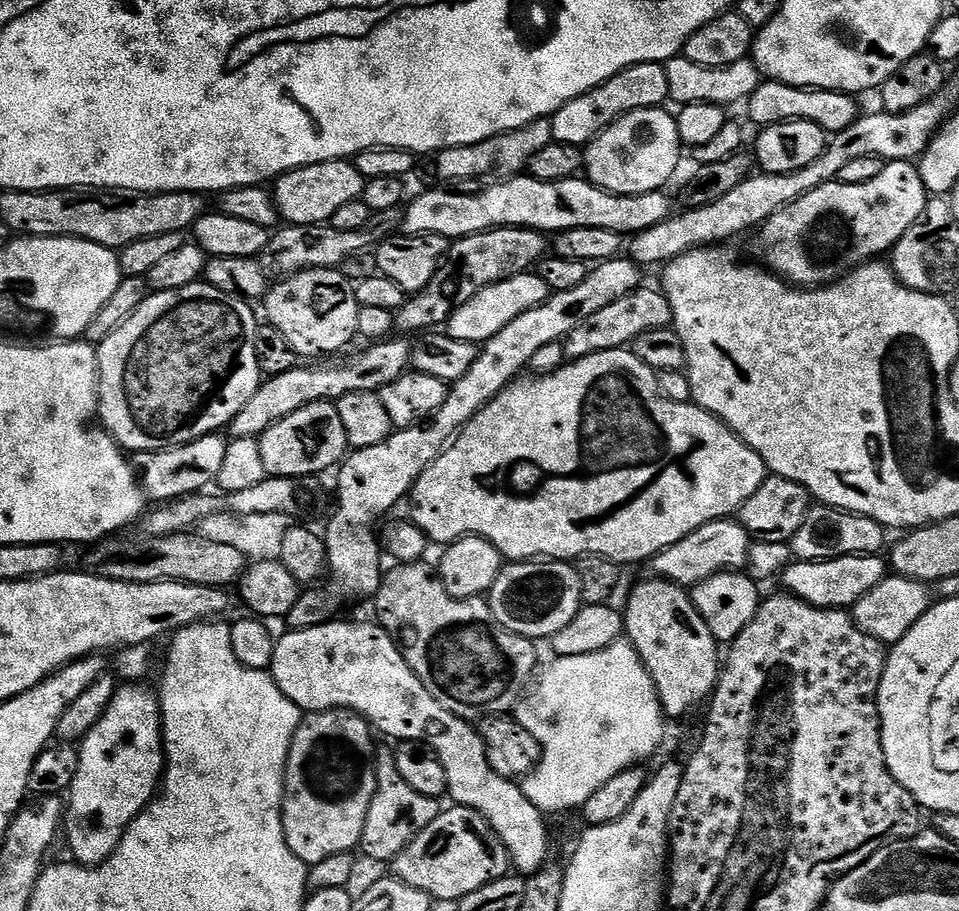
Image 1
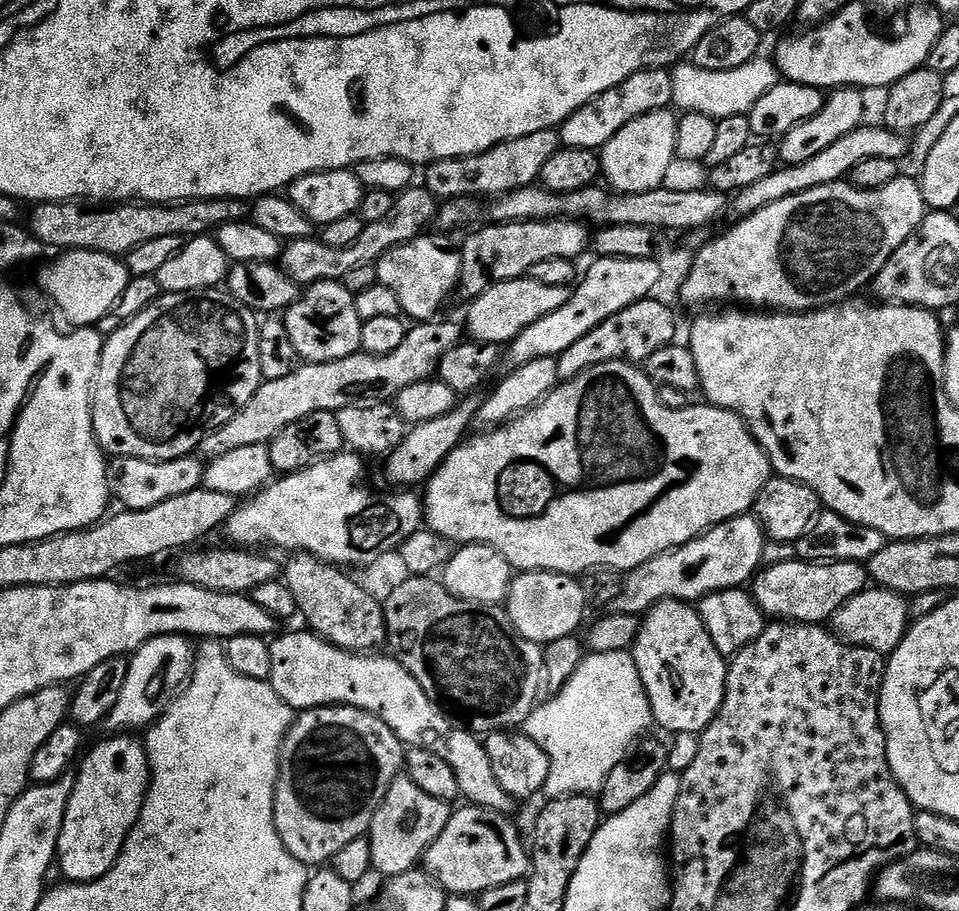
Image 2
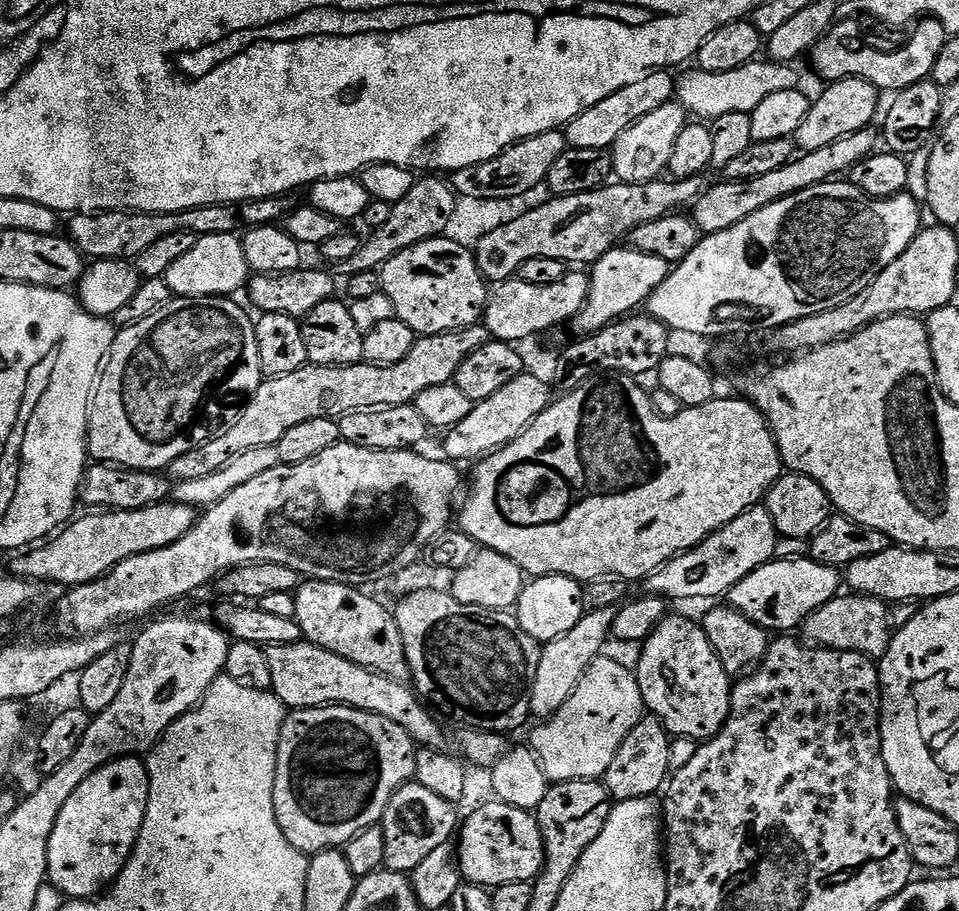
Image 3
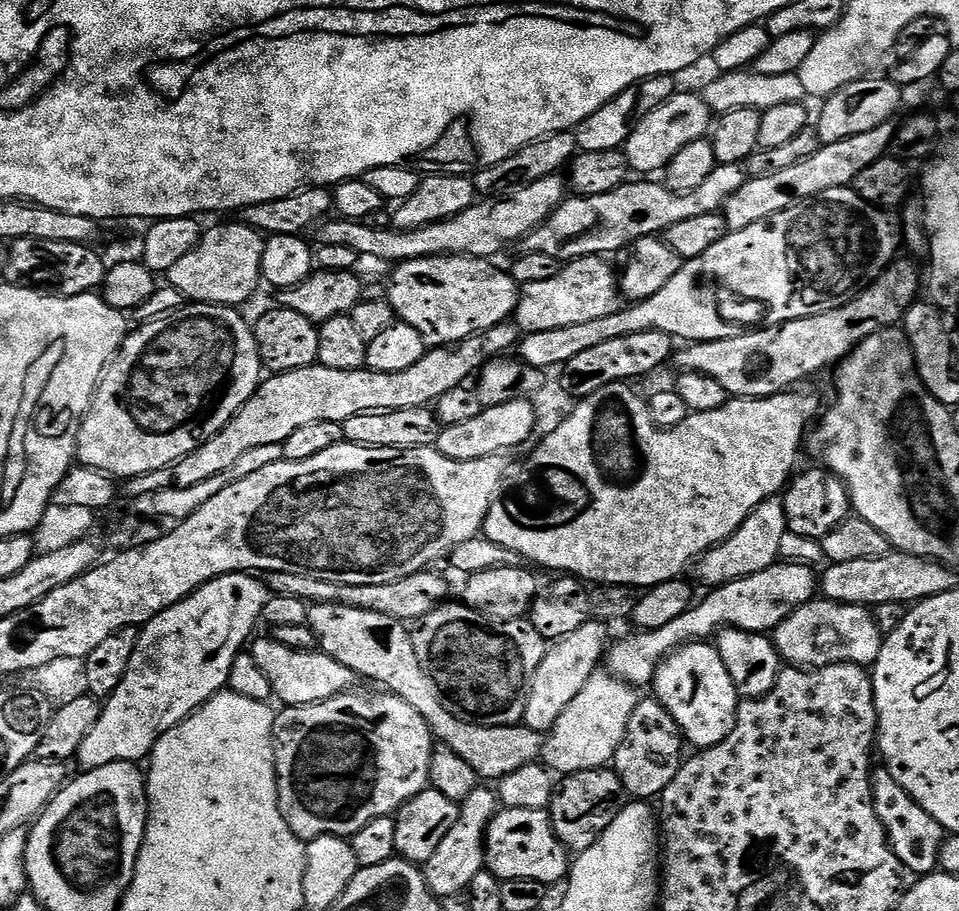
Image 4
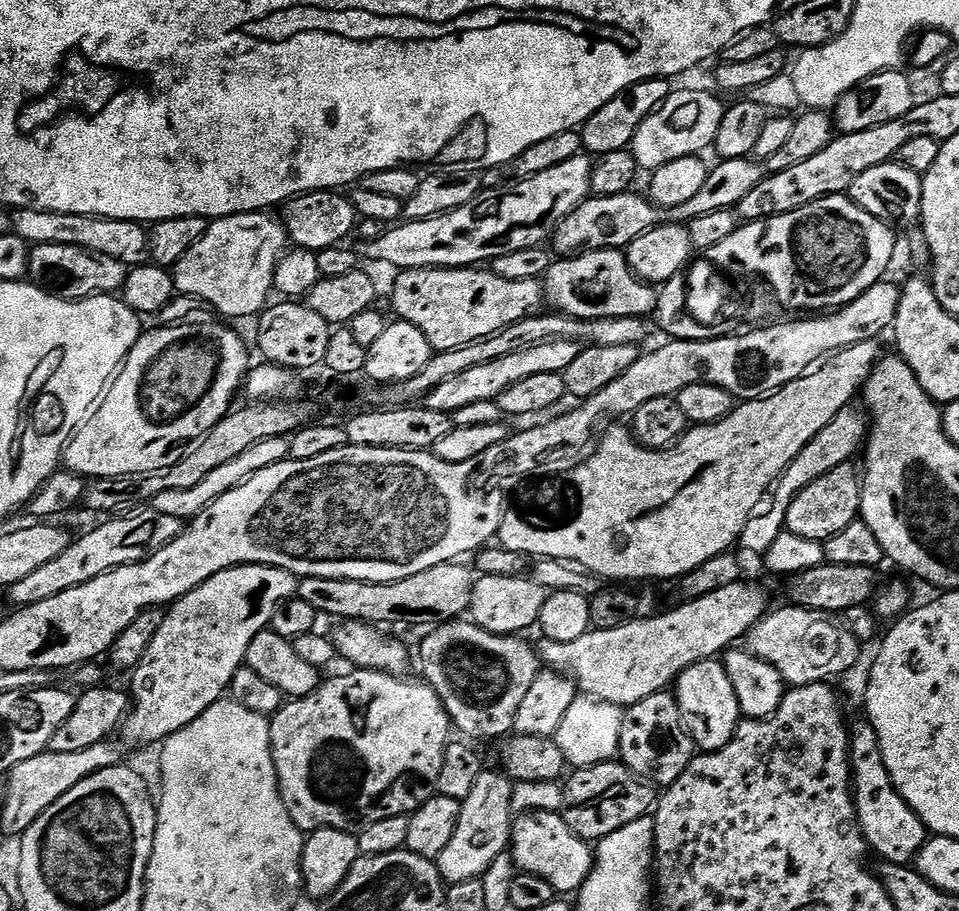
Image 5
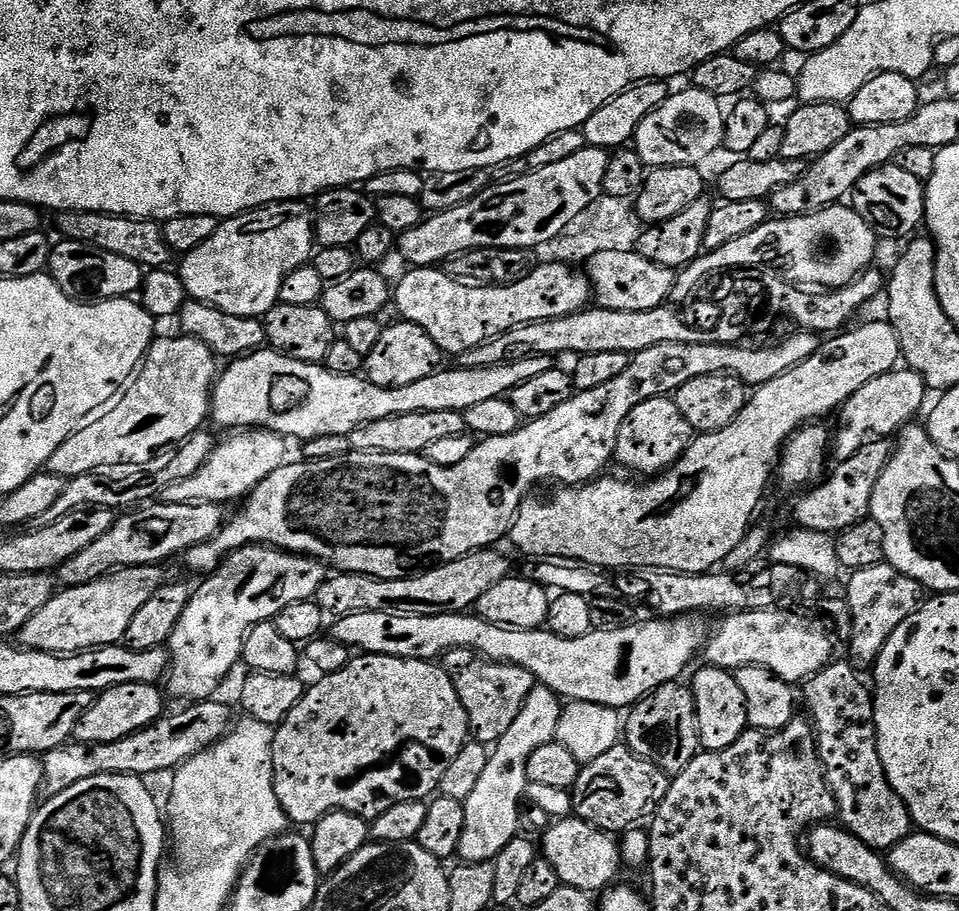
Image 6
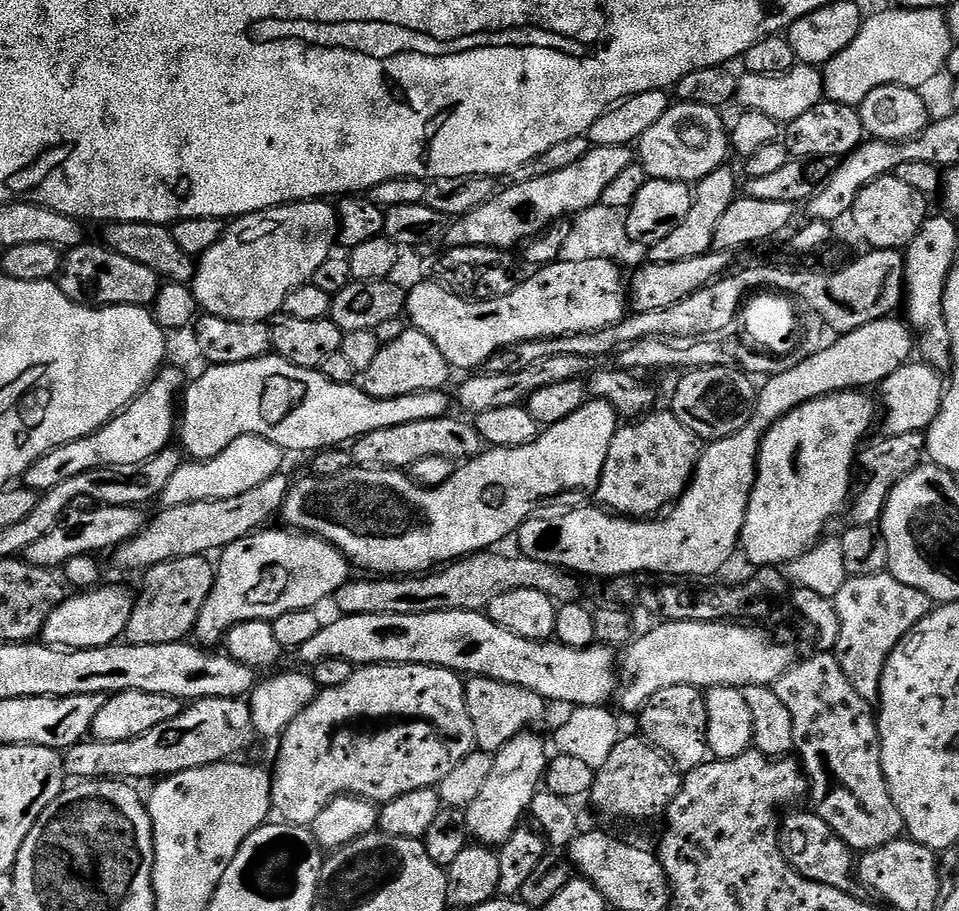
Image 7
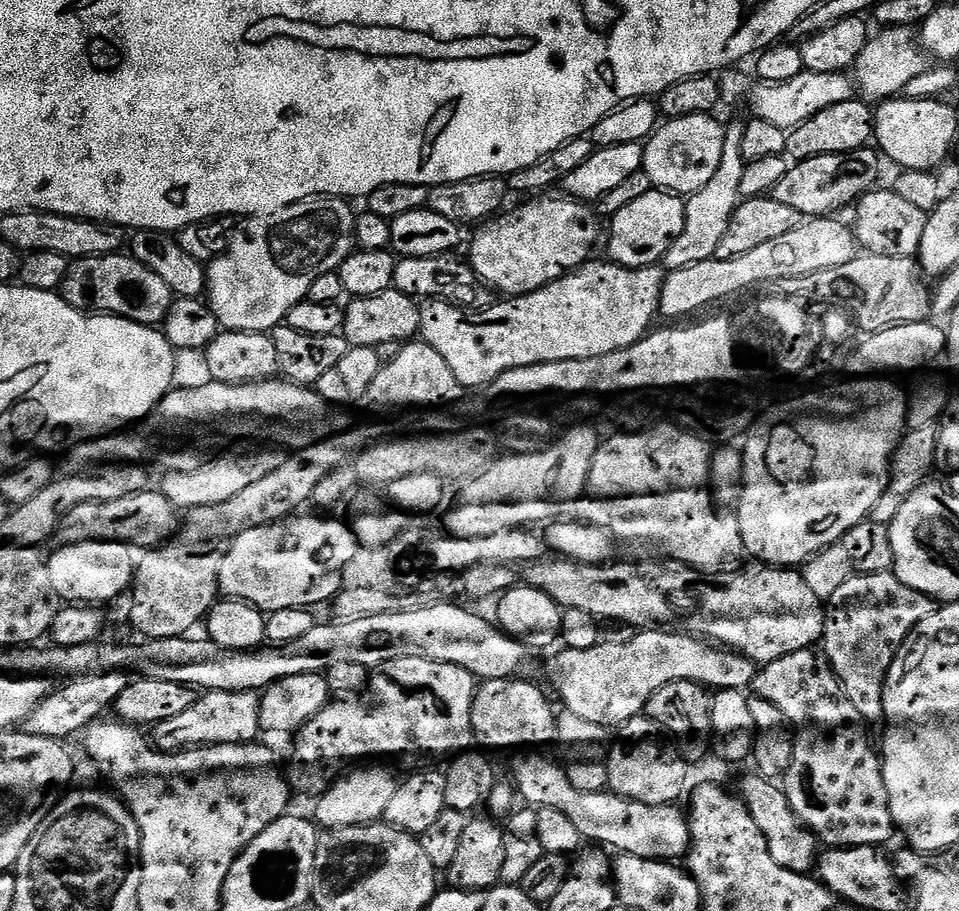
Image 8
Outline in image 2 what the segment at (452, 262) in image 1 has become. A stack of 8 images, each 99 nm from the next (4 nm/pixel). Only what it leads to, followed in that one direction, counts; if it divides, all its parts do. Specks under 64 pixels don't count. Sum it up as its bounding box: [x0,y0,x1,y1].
[458,220,590,302]

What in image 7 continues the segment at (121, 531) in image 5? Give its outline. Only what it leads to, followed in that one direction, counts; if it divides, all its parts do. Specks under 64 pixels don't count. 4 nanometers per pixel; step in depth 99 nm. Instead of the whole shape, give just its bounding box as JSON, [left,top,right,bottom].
[115,471,289,570]

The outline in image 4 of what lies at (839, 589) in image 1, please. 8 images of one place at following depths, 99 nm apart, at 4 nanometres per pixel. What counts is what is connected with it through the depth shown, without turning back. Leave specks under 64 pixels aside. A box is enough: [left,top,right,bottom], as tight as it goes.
[606,562,818,686]

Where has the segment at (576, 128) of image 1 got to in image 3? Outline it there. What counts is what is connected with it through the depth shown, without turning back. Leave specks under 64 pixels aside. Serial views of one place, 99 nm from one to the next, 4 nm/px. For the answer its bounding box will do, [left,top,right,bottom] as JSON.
[563,70,676,150]

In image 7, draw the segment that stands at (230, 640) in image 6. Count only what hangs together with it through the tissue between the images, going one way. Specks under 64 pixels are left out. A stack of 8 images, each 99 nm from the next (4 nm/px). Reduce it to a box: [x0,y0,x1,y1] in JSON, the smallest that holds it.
[194,528,350,645]

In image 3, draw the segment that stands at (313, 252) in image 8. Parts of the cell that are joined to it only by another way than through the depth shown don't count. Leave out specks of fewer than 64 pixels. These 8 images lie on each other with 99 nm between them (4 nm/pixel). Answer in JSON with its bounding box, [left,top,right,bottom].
[162,233,250,298]

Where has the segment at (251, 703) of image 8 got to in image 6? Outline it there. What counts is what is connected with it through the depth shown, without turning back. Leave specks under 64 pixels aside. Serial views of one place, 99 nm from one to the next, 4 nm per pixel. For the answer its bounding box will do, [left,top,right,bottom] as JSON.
[43,698,230,796]

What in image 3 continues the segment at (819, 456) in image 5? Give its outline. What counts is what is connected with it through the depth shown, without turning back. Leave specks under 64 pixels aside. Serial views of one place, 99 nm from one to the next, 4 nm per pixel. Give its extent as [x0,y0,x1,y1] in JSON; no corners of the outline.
[643,506,777,602]

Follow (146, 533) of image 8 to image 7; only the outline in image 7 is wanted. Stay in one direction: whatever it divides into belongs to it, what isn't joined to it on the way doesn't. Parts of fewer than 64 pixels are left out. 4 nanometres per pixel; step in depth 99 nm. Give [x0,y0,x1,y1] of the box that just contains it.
[22,500,146,570]

